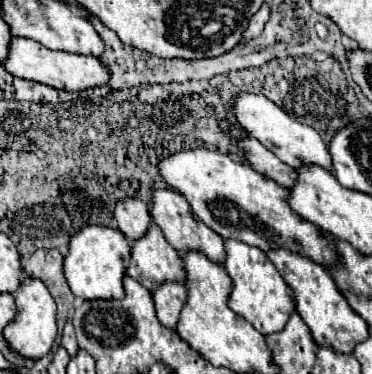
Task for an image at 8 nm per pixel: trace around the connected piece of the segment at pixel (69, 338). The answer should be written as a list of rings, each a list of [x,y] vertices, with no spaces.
[[[67,322],[67,324],[65,324],[63,336],[61,336],[61,344],[63,344],[63,348],[69,352],[69,356],[75,356],[75,354],[79,352],[79,346],[77,346],[75,332],[73,332],[73,326],[71,326],[71,322]]]

